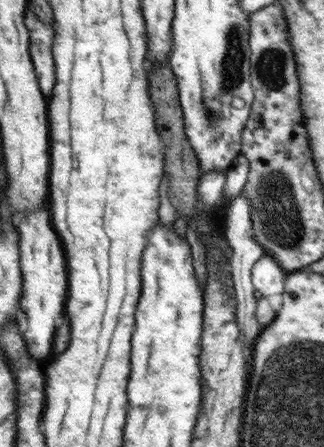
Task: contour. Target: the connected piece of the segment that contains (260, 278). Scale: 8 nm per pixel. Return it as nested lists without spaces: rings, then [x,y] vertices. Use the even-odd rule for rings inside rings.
[[[262,256],[251,269],[251,282],[259,297],[283,293],[287,272],[272,256]]]

